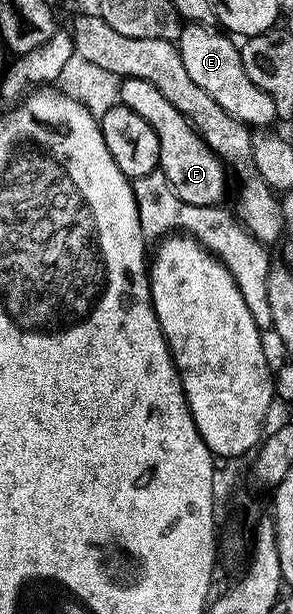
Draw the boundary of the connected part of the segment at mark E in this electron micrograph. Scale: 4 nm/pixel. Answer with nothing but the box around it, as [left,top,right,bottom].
[177,23,276,129]

